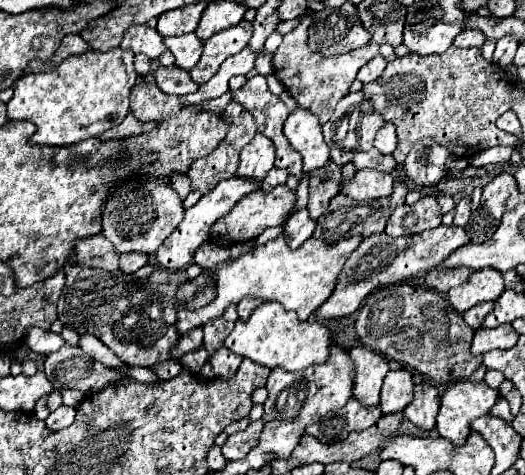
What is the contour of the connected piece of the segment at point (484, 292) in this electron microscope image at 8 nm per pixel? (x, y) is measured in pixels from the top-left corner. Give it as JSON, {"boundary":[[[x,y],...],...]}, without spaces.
{"boundary":[[[485,268],[485,270],[475,270],[465,284],[451,288],[445,296],[453,310],[465,312],[477,302],[497,300],[503,290],[505,290],[505,284],[503,284],[501,272],[493,268]]]}

